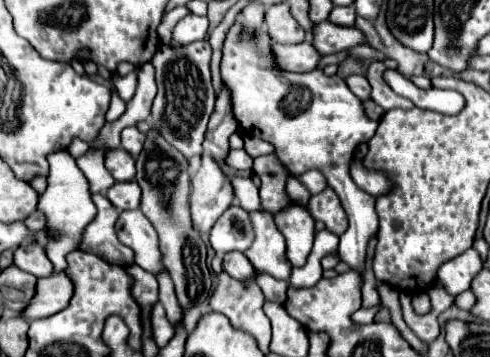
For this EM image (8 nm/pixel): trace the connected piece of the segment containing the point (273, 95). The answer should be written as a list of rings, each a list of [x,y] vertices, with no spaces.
[[[239,24],[231,26],[231,30],[227,32],[227,40],[223,44],[221,78],[227,84],[227,88],[231,90],[233,114],[247,134],[257,134],[257,136],[263,136],[263,140],[271,142],[275,146],[275,154],[279,156],[279,160],[287,166],[287,170],[293,176],[299,176],[307,170],[319,170],[327,178],[327,184],[339,194],[341,204],[349,218],[347,230],[341,234],[339,258],[347,266],[351,266],[351,270],[359,272],[359,276],[363,280],[367,246],[369,246],[369,240],[377,236],[377,212],[375,212],[375,198],[353,184],[353,180],[349,176],[349,164],[353,160],[357,144],[367,142],[373,136],[373,132],[377,130],[377,122],[373,122],[365,116],[365,112],[361,108],[361,100],[347,88],[343,78],[327,76],[321,70],[313,70],[313,72],[305,72],[305,74],[291,74],[291,72],[279,70],[273,62],[273,54],[269,48],[269,36],[261,32],[257,36],[241,38]]]

